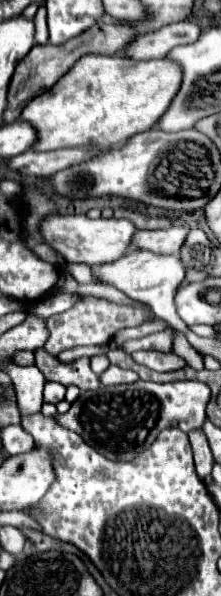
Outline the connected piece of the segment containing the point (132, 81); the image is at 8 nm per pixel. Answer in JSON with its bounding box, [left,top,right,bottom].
[21,54,181,150]

